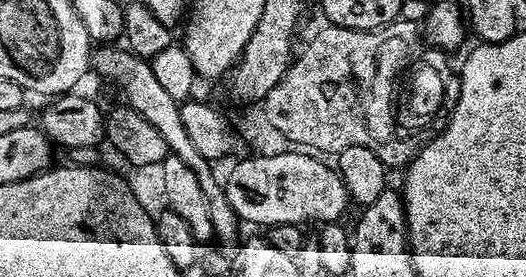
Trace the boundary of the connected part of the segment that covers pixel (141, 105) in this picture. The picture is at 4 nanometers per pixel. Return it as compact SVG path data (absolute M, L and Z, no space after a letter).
M114 43L99 44L90 54L90 69L98 72L102 77L111 77L116 84L122 85L122 91L126 95L125 104L135 109L144 119L148 119L148 123L152 123L152 127L160 131L167 150L173 156L184 159L184 163L188 163L188 167L196 171L196 180L199 181L204 196L208 199L208 211L212 218L215 238L219 242L222 240L226 245L232 244L237 239L238 228L240 228L238 216L236 211L232 211L232 203L228 203L226 190L220 177L210 170L213 169L211 162L207 161L204 155L200 155L192 139L188 139L188 131L184 131L184 122L180 120L179 102L174 101L172 95L168 95L168 91L164 91L163 85L157 81L156 75L152 75L152 67L147 58L137 57L130 52L129 48L117 49L118 47Z

